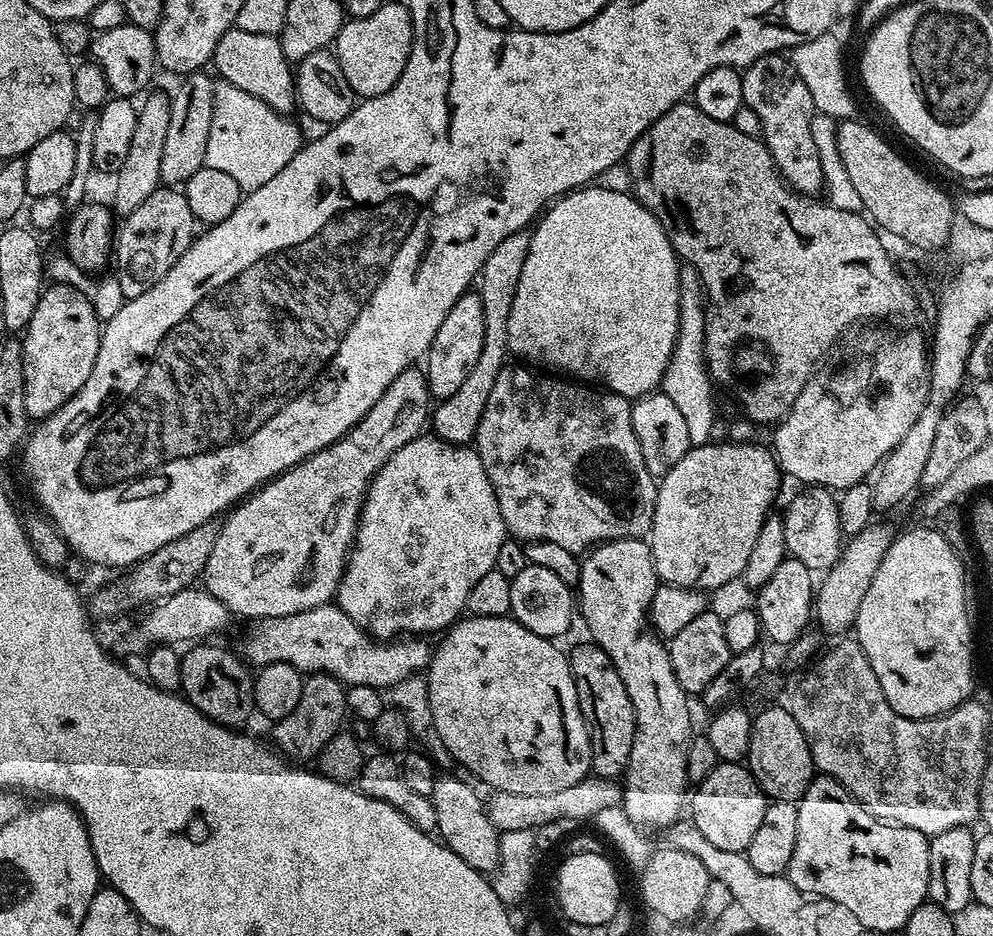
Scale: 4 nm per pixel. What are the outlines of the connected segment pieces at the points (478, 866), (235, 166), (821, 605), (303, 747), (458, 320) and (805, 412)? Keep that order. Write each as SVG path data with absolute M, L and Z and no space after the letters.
M450 772L437 775L431 794L438 819L437 835L468 866L473 866L474 869L485 874L495 873L500 865L500 833L490 822L485 801L468 783L448 773Z
M217 83L204 167L230 174L244 194L266 186L296 153L297 145L292 144L292 124L288 119L287 115L266 106L262 98L254 98L254 94L246 94L246 90L238 90L233 84Z
M873 522L867 524L860 533L851 537L843 545L843 552L832 568L823 573L824 581L819 581L814 592L814 620L820 623L824 632L829 632L832 638L855 625L858 618L858 606L862 606L862 598L866 598L866 590L870 590L870 582L874 582L874 574L878 574L878 565L892 545L894 531L888 524Z
M314 672L304 676L302 698L298 698L298 706L290 710L286 718L275 721L272 727L271 743L289 761L312 762L319 757L320 751L341 731L340 724L348 712L348 694L345 685L328 676L324 672Z
M469 290L450 306L450 314L442 326L438 326L438 334L434 334L434 342L428 347L426 361L426 383L428 391L437 401L450 398L470 370L474 370L474 362L478 362L478 354L482 354L482 338L484 337L484 319L482 318L482 298L479 291Z
M872 332L868 336L868 340L864 340L860 344L860 353L856 356L852 368L848 364L844 364L841 368L836 368L833 372L823 372L817 370L806 382L806 386L802 386L802 394L798 394L798 398L794 402L794 406L788 411L788 415L775 425L776 433L772 436L770 447L775 455L777 464L780 465L781 473L793 476L796 480L801 480L804 486L819 486L829 490L843 490L854 486L855 484L863 484L880 468L883 461L891 454L895 447L902 442L902 438L909 433L910 426L914 425L918 418L919 411L927 402L928 394L928 374L930 371L930 348L926 343L926 336L920 332L900 332L897 336L879 336L878 333Z

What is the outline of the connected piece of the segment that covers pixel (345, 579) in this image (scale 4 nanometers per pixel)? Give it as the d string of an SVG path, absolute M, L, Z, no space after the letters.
M421 434L415 436L406 446L399 448L382 467L376 471L376 477L368 486L368 493L364 496L364 504L360 507L360 520L356 524L356 538L354 547L348 553L344 566L344 573L334 597L349 618L369 636L378 640L390 641L403 637L405 634L428 634L424 632L443 633L461 619L465 611L464 603L470 598L470 589L478 583L478 578L496 567L498 550L506 538L504 519L498 510L498 498L492 489L490 478L486 478L486 470L482 466L482 458L477 454L475 447L457 446L440 439L435 434Z

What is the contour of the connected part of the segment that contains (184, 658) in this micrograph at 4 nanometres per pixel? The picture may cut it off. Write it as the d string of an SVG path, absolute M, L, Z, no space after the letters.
M196 642L188 650L189 652L185 651L180 658L180 692L184 699L192 703L206 718L227 728L243 729L244 723L256 712L256 699L252 689L254 676L249 665L237 653L236 657L230 649L219 648L216 642Z

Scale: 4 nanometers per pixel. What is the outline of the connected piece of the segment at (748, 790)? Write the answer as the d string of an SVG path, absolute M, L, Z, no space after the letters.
M720 762L703 782L695 785L690 796L690 819L713 846L719 846L721 850L744 852L762 823L762 814L767 805L764 791L757 786L752 773L743 763Z

